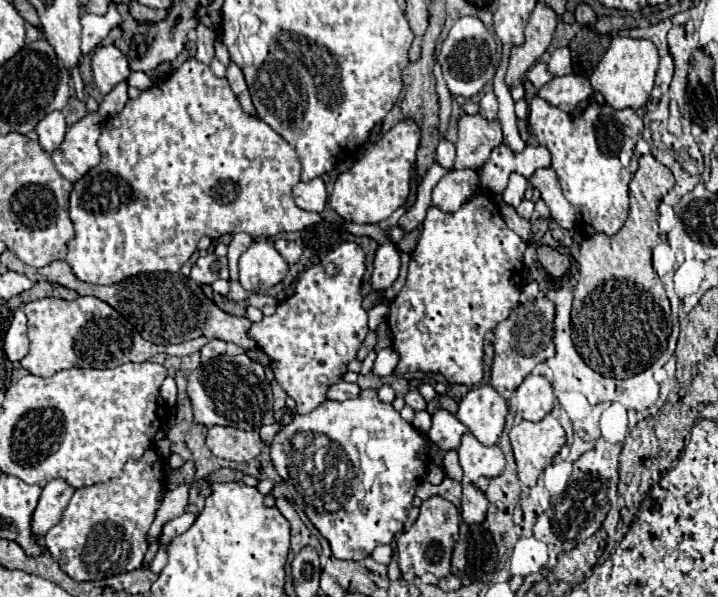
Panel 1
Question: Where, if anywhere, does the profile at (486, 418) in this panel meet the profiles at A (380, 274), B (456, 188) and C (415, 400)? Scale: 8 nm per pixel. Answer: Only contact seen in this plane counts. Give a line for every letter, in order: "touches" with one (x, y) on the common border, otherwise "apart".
A: apart
B: apart
C: apart

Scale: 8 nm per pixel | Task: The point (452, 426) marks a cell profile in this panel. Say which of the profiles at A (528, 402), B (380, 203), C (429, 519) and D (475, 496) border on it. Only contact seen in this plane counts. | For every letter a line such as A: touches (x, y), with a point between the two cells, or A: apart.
A: apart
B: apart
C: apart
D: apart

